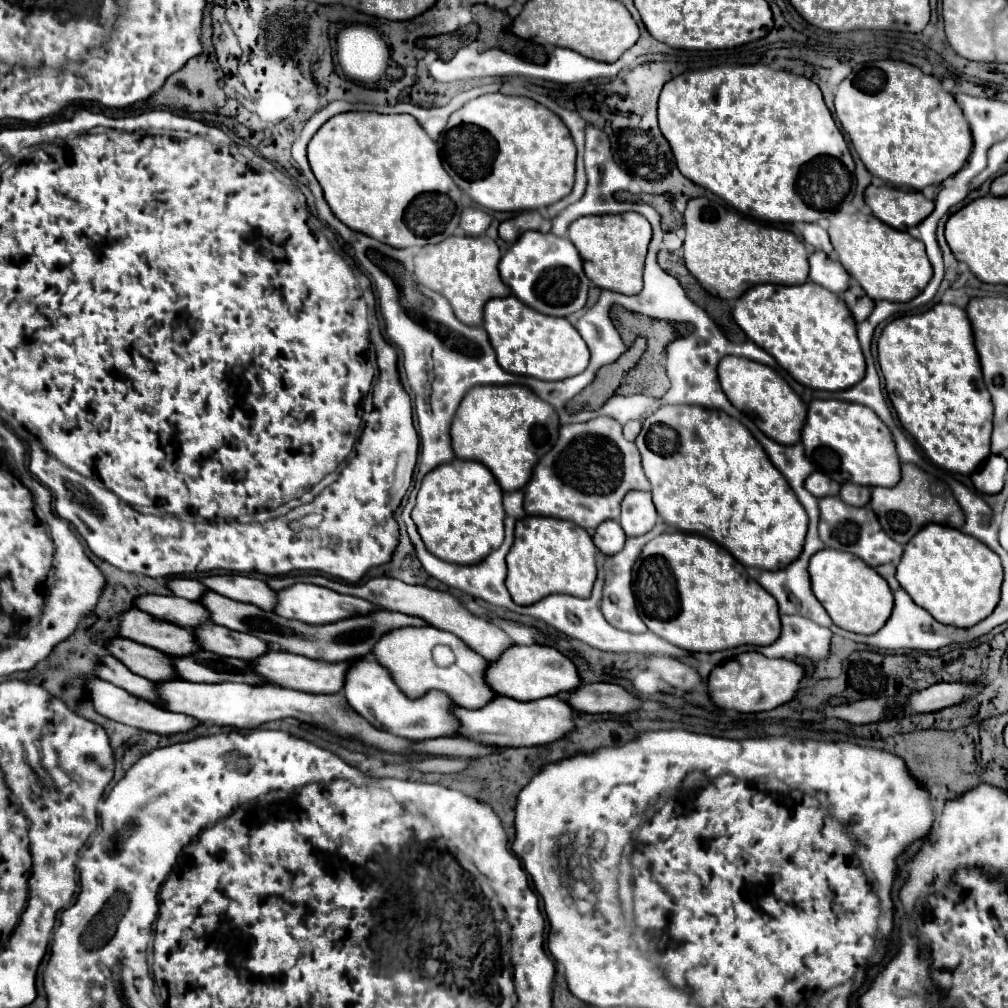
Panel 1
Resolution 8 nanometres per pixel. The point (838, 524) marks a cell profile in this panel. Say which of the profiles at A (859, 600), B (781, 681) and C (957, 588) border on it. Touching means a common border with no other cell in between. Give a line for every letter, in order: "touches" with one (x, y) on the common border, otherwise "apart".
A: touches (852, 554)
B: apart
C: touches (901, 554)

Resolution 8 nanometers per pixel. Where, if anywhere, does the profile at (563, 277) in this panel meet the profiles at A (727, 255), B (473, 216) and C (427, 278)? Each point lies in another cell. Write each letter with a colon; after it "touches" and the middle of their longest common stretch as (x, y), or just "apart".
A: apart
B: apart
C: touches (507, 285)

